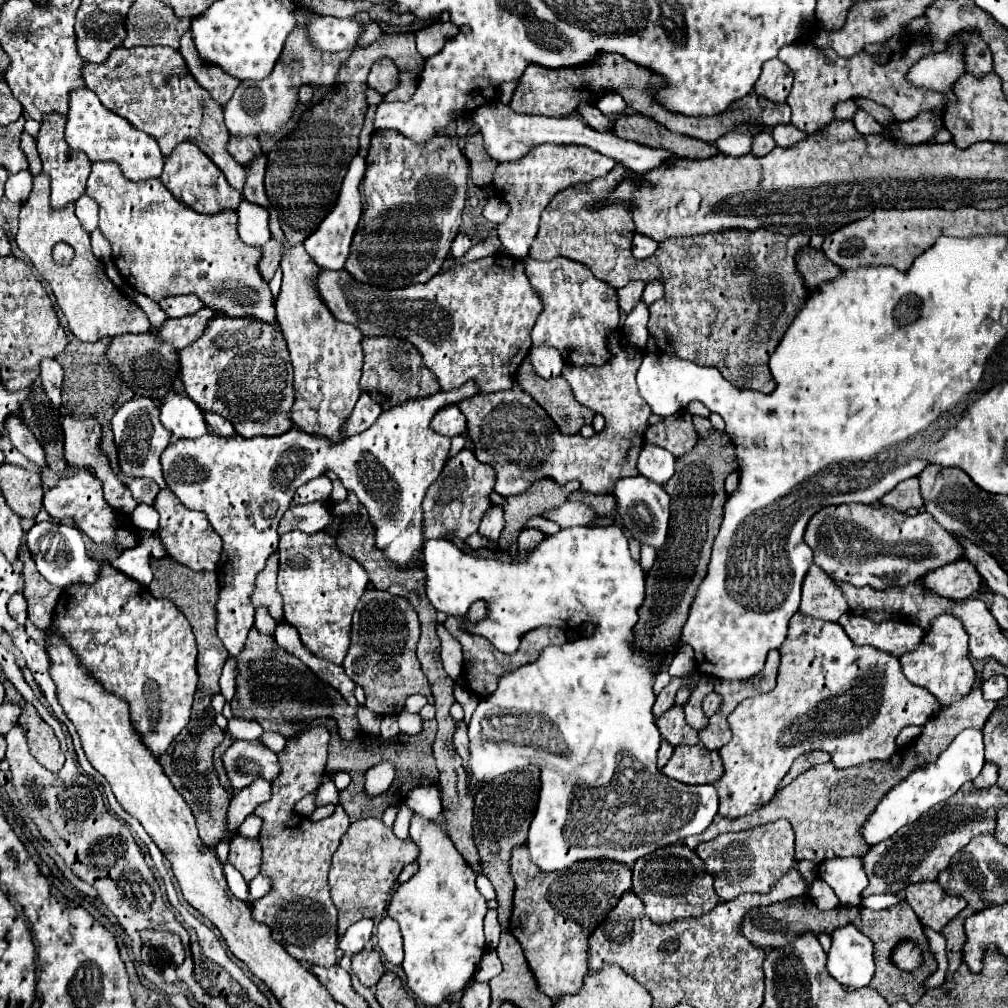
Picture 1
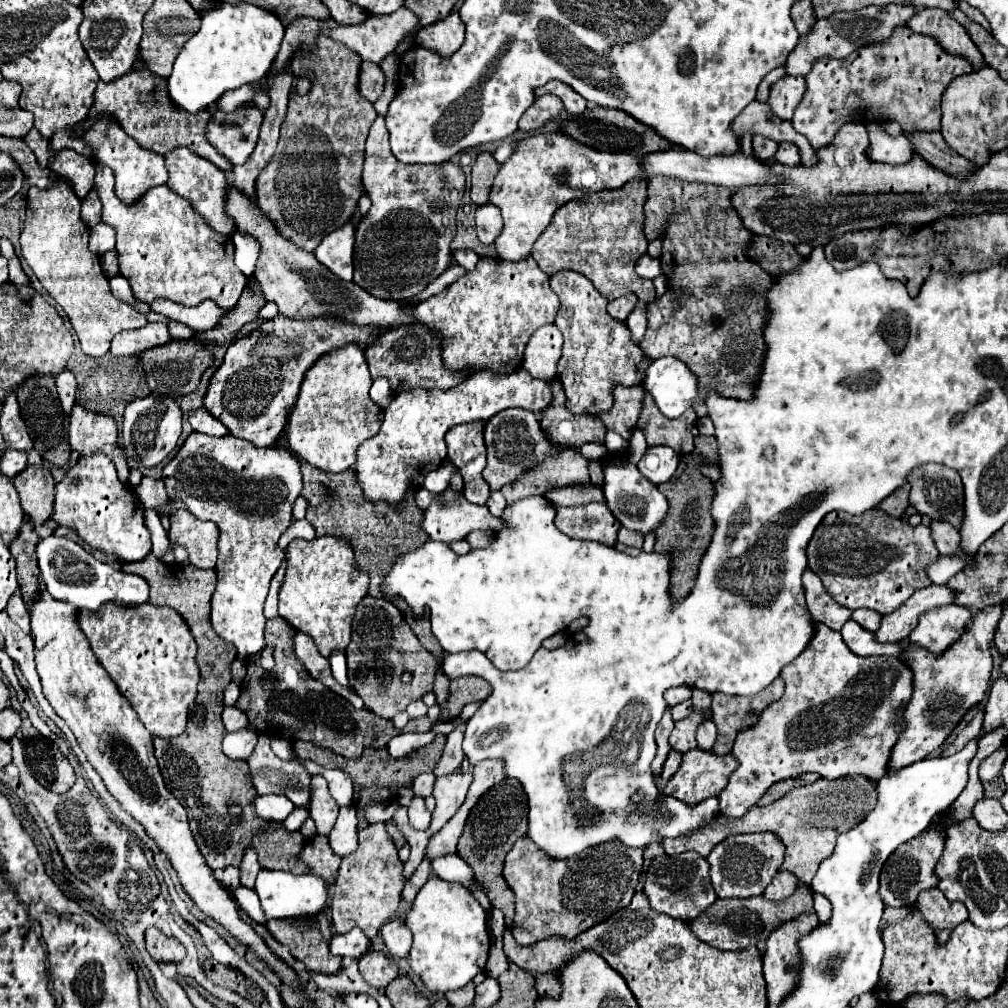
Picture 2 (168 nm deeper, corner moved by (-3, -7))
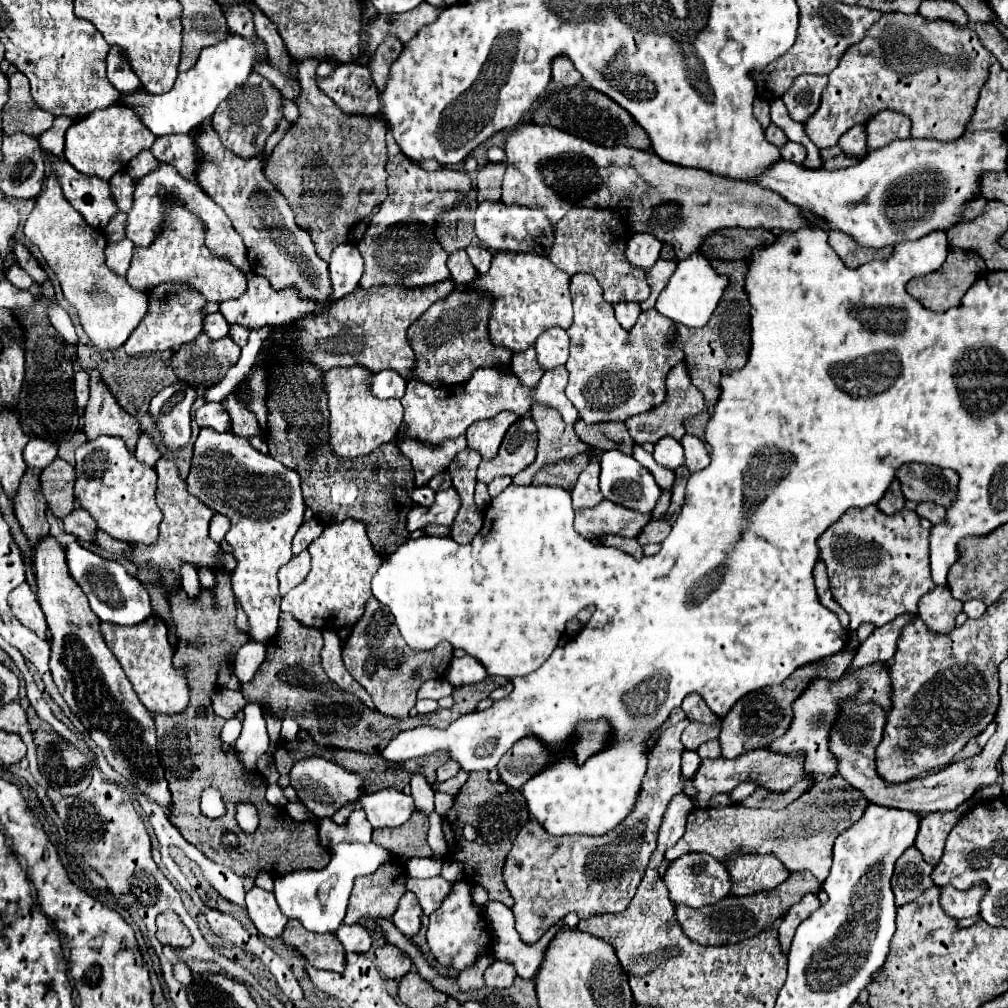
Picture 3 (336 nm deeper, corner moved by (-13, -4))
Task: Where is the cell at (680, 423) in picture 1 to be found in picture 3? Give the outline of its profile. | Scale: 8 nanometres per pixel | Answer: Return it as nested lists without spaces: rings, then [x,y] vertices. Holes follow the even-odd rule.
[[[678,362],[672,368],[672,372],[668,374],[666,388],[668,388],[668,394],[666,394],[666,400],[660,406],[652,408],[652,410],[648,410],[648,412],[644,412],[640,416],[632,416],[632,418],[626,420],[626,428],[628,428],[628,432],[630,432],[630,436],[632,436],[632,440],[636,444],[644,444],[644,442],[656,444],[664,436],[672,436],[672,438],[680,440],[686,434],[684,432],[684,420],[688,420],[688,418],[692,418],[692,416],[702,412],[704,398],[694,388],[694,384],[690,382],[690,376],[688,376],[688,370],[686,370],[684,362]]]

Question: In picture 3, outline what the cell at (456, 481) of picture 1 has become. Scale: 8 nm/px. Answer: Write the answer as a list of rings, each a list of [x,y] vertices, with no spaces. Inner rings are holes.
[[[420,486],[420,488],[410,488],[408,496],[420,506],[432,506],[434,504],[434,490],[430,486]]]

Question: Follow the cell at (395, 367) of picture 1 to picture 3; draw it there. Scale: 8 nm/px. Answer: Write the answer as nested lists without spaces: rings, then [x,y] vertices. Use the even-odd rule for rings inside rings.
[[[456,286],[444,300],[432,304],[408,330],[408,340],[416,352],[416,378],[422,382],[440,380],[452,386],[470,380],[476,368],[508,366],[512,352],[508,352],[508,348],[496,348],[492,340],[488,340],[490,312],[492,300],[480,296],[480,292],[472,292],[468,286]]]

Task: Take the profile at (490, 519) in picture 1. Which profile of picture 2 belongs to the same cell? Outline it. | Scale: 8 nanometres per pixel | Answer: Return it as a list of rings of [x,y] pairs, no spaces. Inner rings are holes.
[[[496,491],[496,493],[492,493],[490,495],[490,499],[488,499],[488,509],[490,509],[490,513],[494,515],[494,517],[502,517],[502,513],[504,513],[504,507],[506,507],[506,501],[504,501],[504,497],[502,497],[502,493],[500,491]]]

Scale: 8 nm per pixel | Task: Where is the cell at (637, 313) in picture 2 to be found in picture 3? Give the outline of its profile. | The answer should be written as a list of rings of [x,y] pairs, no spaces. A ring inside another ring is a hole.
[[[658,260],[648,272],[646,272],[646,282],[650,286],[650,296],[646,302],[642,302],[642,310],[650,310],[656,304],[658,294],[664,290],[664,286],[668,284],[672,272],[676,270],[676,260]]]

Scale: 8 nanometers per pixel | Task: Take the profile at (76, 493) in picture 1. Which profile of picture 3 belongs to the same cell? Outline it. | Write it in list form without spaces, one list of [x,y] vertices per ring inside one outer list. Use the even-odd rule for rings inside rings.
[[[98,436],[92,442],[84,442],[76,450],[76,502],[88,510],[98,522],[98,528],[116,540],[152,544],[158,538],[158,524],[162,512],[156,506],[156,468],[140,464],[134,452],[130,452],[120,438]]]

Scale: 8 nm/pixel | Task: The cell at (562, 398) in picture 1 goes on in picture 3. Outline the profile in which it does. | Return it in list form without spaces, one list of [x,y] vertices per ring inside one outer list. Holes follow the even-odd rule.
[[[582,420],[574,426],[580,440],[584,440],[594,450],[620,450],[624,454],[632,454],[634,442],[624,426],[624,422],[602,422],[602,424],[584,424]]]

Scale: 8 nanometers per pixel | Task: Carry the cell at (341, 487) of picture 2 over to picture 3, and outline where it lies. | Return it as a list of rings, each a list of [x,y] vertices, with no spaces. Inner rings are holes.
[[[292,324],[274,326],[264,344],[268,368],[272,368],[272,372],[268,372],[266,400],[266,444],[270,456],[294,472],[300,472],[304,504],[322,524],[336,524],[346,518],[362,522],[374,550],[386,558],[408,540],[406,514],[416,506],[406,494],[406,488],[414,486],[412,464],[400,448],[396,448],[396,442],[382,444],[376,452],[362,458],[336,458],[328,444],[328,394],[324,392],[324,372],[314,368],[314,364],[294,348],[294,338],[284,338],[284,334],[290,332]]]

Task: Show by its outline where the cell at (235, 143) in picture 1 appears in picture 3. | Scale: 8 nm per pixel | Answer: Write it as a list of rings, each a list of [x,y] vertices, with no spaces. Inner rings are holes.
[[[252,72],[252,76],[248,76],[244,88],[238,88],[236,92],[232,92],[232,96],[228,96],[228,100],[224,100],[224,104],[220,104],[220,108],[216,108],[216,112],[212,116],[212,126],[228,150],[236,152],[238,156],[252,158],[264,150],[266,138],[280,124],[282,118],[284,118],[284,114],[282,114],[280,92],[262,74]]]

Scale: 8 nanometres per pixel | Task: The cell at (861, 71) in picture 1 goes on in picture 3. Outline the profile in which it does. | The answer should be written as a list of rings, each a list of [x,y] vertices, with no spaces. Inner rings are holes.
[[[884,14],[876,24],[872,24],[860,44],[854,44],[844,52],[822,92],[820,108],[804,124],[806,134],[818,148],[836,146],[838,138],[852,126],[866,124],[880,110],[892,108],[912,120],[914,138],[934,138],[942,142],[956,140],[964,134],[966,124],[972,118],[980,88],[986,84],[994,62],[996,58],[980,44],[980,38],[970,26],[962,28],[946,20],[924,20],[920,14]]]

